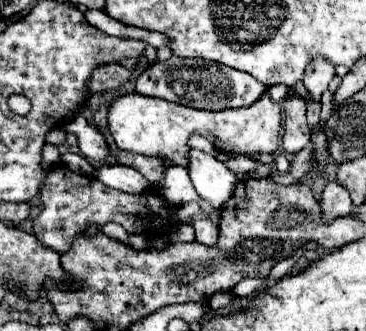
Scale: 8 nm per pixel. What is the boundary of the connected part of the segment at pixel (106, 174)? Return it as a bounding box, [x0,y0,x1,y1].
[93,164,151,192]

